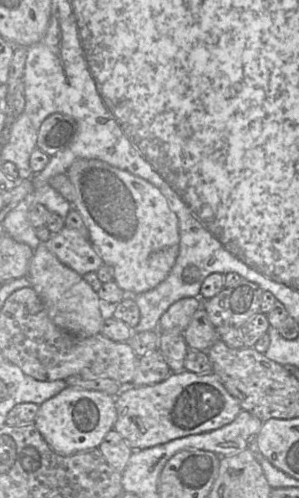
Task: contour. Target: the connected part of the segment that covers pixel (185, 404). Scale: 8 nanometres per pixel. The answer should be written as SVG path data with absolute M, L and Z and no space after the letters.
M187 370L172 372L157 384L129 389L116 396L115 406L117 419L113 429L123 437L132 450L146 449L177 438L221 428L231 423L242 410L239 401L226 390L216 374L196 374Z

